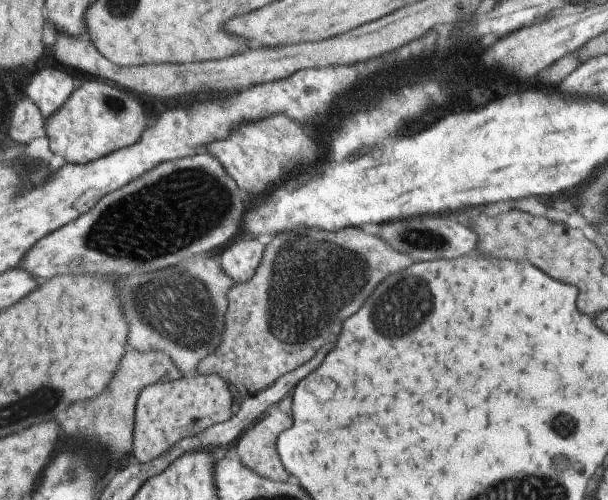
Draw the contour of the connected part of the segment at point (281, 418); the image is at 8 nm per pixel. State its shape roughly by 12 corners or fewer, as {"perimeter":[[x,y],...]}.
{"perimeter":[[268,409],[236,441],[242,463],[266,479],[286,481],[278,437],[292,415]]}

